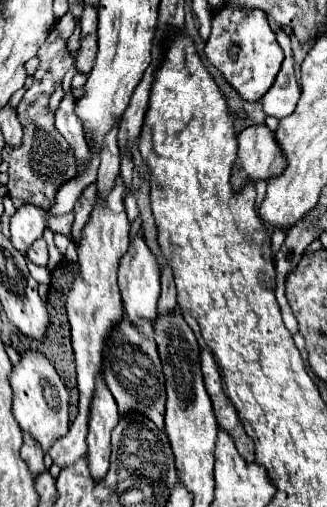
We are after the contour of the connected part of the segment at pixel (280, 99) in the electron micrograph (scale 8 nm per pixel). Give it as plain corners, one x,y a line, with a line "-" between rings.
280,30
276,33
276,40
284,52
284,63
274,85
262,97
262,105
264,105
266,115
282,119
282,117
292,115
292,111
296,109
298,99
300,99
300,85
294,77
294,57
292,57
290,37

